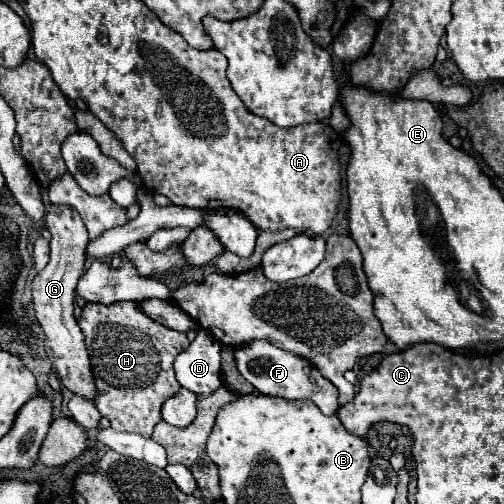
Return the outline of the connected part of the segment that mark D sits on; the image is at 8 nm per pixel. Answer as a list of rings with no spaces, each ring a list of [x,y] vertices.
[[[201,329],[197,339],[177,355],[175,375],[181,387],[205,397],[219,389],[221,383],[221,343],[207,329]]]

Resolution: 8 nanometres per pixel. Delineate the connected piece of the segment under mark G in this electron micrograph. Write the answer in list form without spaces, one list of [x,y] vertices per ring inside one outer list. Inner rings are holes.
[[[51,205],[45,215],[45,225],[51,231],[51,261],[49,265],[37,273],[33,279],[33,309],[39,325],[45,331],[45,351],[51,359],[51,365],[55,373],[59,375],[61,383],[73,391],[83,393],[85,397],[95,399],[95,387],[93,387],[93,373],[89,365],[89,355],[83,343],[83,331],[77,325],[75,313],[73,313],[73,301],[75,301],[75,285],[79,277],[83,275],[83,263],[85,263],[85,247],[87,247],[87,229],[79,217],[79,213],[73,207],[67,205]]]

